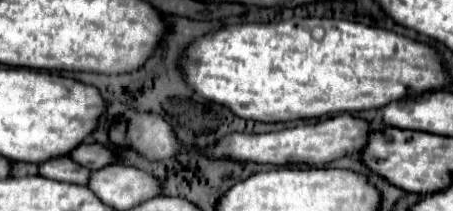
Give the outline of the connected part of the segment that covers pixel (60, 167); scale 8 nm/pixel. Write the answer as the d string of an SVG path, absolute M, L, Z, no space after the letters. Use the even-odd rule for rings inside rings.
M59 157L59 159L49 159L45 163L39 163L39 171L47 179L75 183L75 185L85 185L89 183L91 177L91 171L75 163L71 157Z

